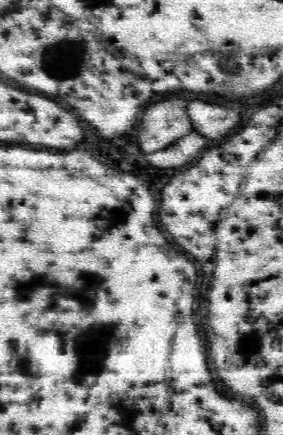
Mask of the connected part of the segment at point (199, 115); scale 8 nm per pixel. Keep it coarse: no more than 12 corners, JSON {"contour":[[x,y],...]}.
{"contour":[[191,101],[187,114],[197,132],[213,139],[241,121],[239,111]]}

